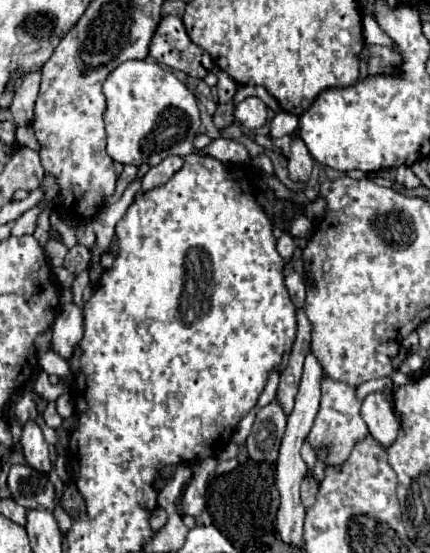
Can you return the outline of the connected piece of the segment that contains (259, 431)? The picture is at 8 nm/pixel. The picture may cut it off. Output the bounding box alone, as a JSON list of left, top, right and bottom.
[246,399,286,463]

